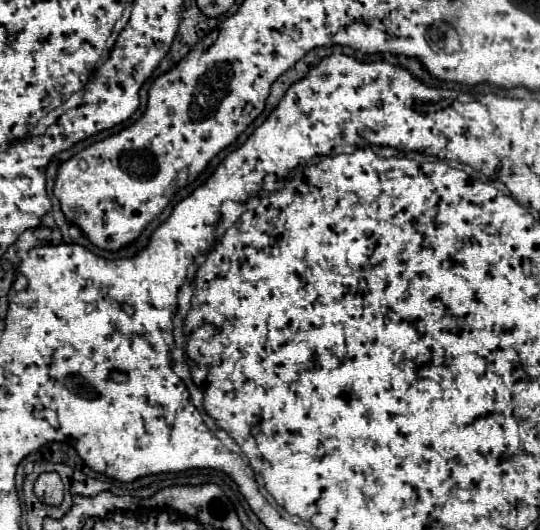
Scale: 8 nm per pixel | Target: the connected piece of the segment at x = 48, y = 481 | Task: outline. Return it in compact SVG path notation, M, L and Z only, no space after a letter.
M42 473L34 483L34 493L44 505L60 505L62 503L62 481L58 473Z

